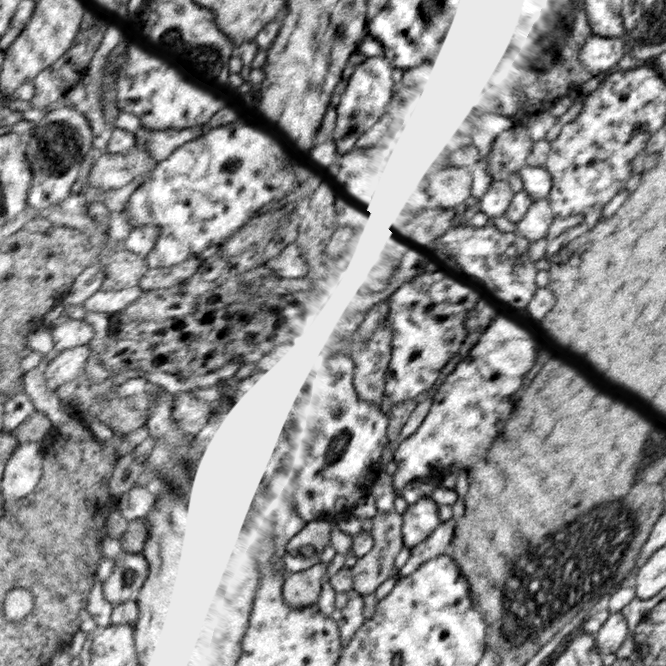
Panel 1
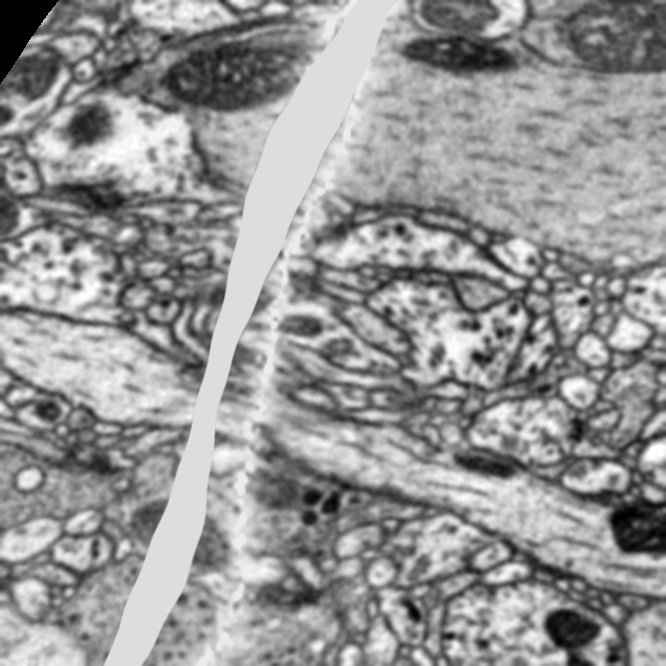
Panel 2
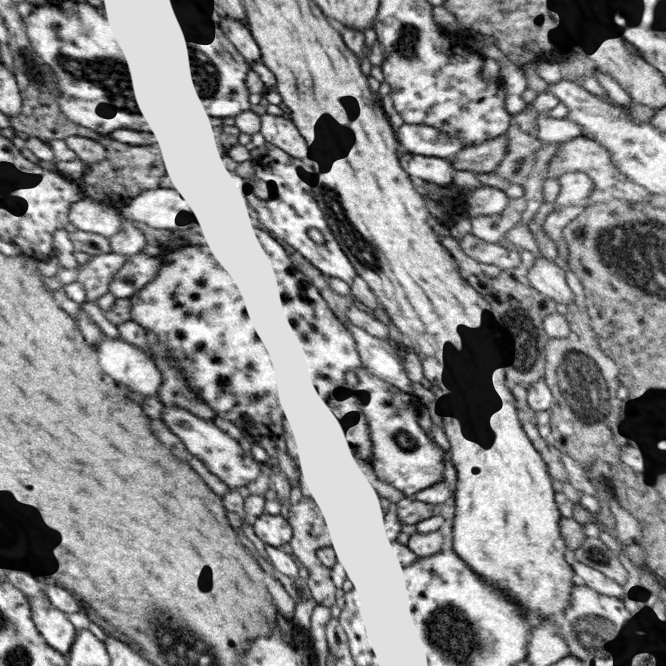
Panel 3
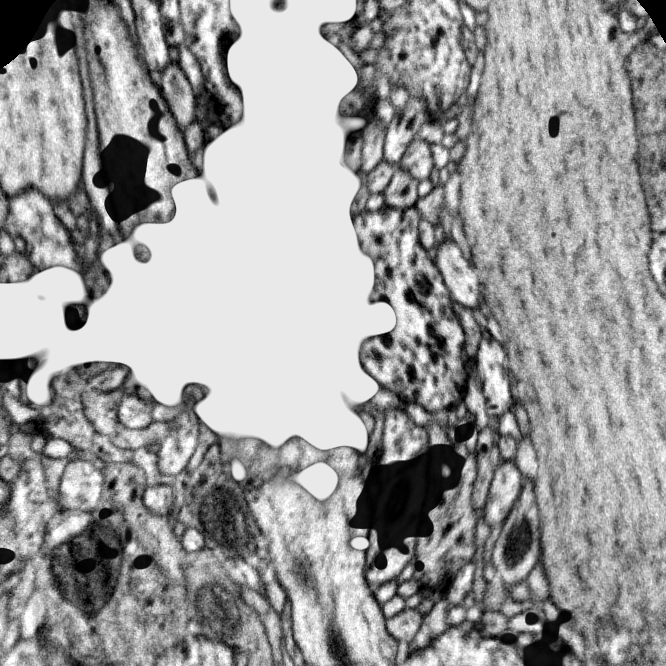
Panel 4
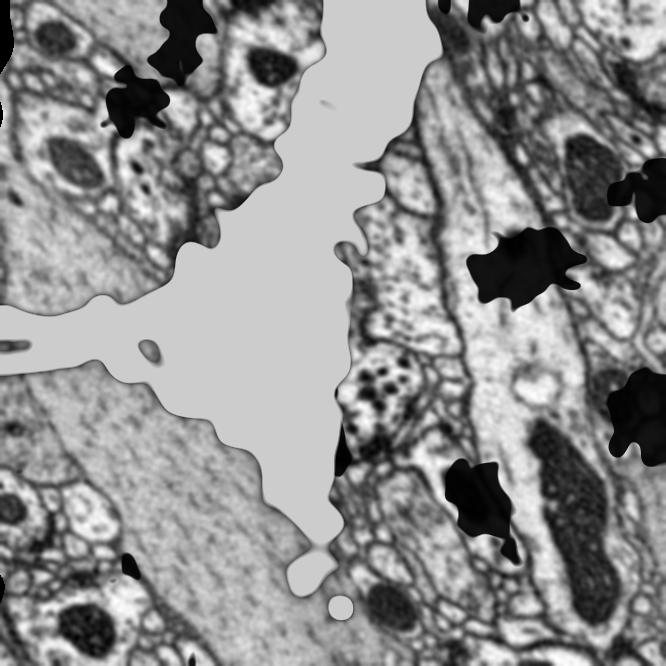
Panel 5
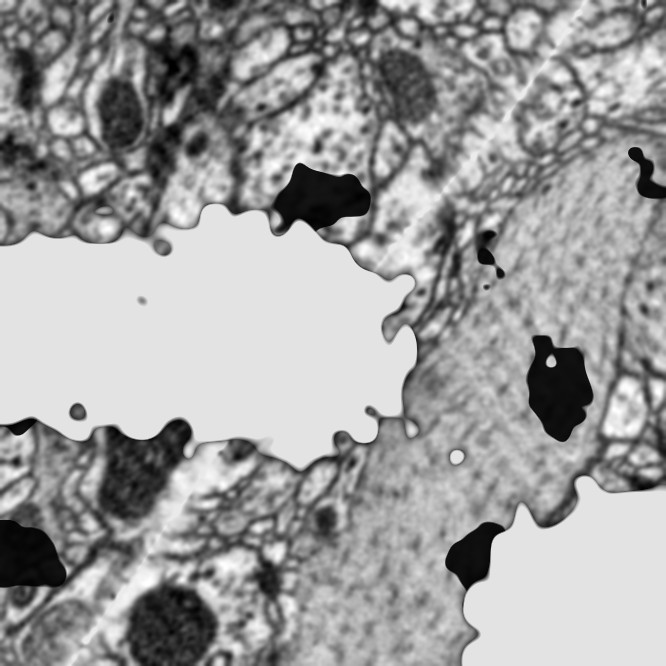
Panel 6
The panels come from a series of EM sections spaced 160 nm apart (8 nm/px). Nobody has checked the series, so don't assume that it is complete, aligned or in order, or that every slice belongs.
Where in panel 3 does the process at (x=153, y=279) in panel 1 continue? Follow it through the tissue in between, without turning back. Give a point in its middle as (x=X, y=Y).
(x=476, y=249)

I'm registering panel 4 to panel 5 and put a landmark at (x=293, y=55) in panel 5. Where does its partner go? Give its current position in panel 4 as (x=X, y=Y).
(x=223, y=24)

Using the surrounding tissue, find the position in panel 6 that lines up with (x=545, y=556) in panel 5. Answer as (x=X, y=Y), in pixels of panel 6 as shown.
(x=188, y=475)

